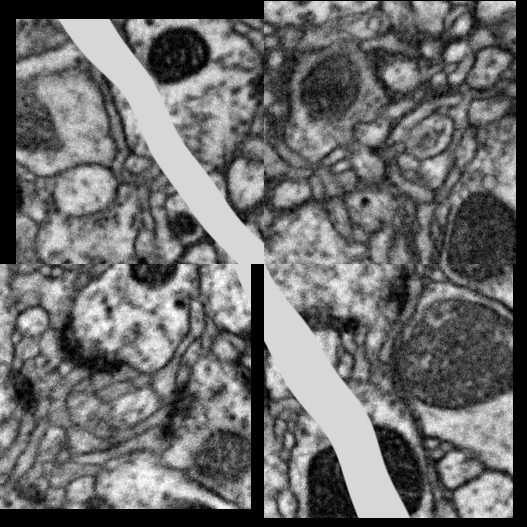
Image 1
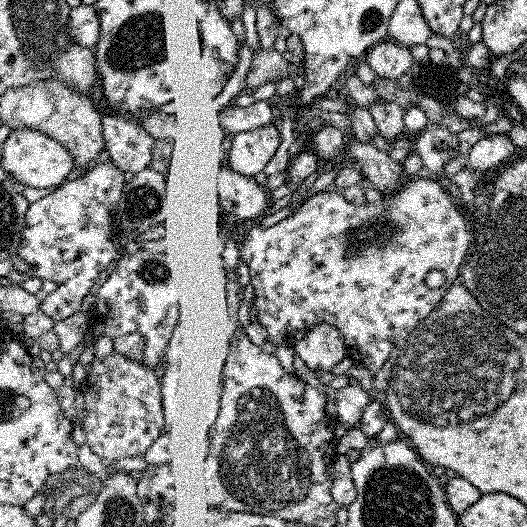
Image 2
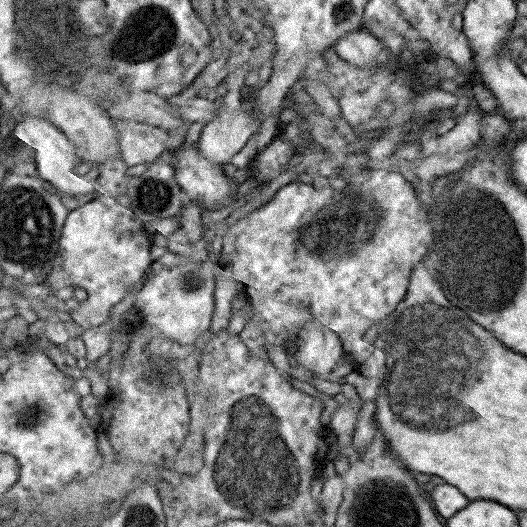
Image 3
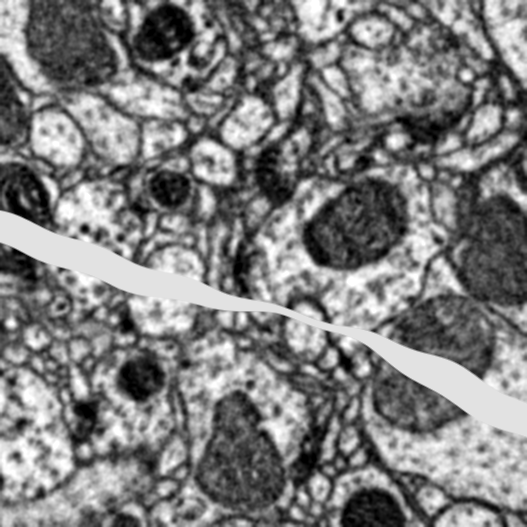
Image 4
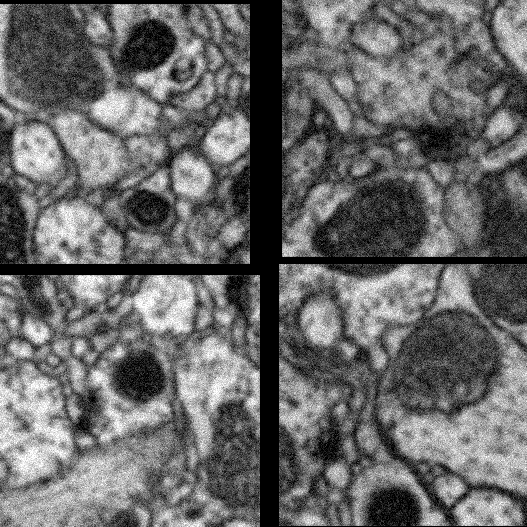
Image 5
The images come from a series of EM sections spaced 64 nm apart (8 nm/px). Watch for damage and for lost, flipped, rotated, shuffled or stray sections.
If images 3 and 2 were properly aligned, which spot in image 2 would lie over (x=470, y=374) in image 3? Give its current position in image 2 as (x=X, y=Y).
(x=504, y=383)

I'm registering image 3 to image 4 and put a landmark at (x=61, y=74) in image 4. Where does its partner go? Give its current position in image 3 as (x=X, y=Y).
(x=45, y=78)

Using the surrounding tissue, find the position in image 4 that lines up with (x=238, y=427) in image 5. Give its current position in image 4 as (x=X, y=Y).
(x=240, y=422)

